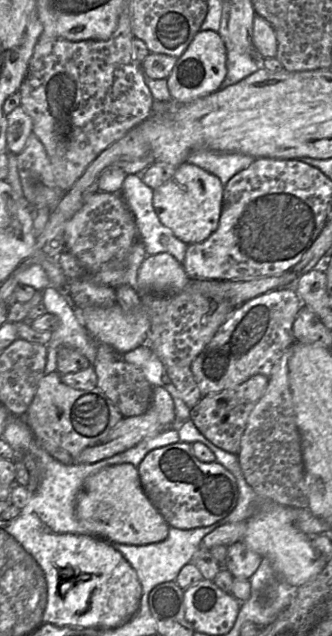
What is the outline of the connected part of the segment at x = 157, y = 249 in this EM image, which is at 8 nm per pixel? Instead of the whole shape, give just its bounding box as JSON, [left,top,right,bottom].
[120,174,187,264]

